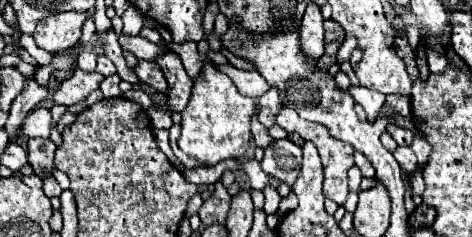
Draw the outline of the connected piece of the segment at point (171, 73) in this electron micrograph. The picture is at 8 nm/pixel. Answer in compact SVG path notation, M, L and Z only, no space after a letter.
M171 51L163 57L159 57L157 65L163 69L163 75L165 75L167 85L169 85L165 91L167 101L163 103L163 107L167 107L169 113L181 113L185 109L185 105L189 103L193 79L185 73L181 59Z

